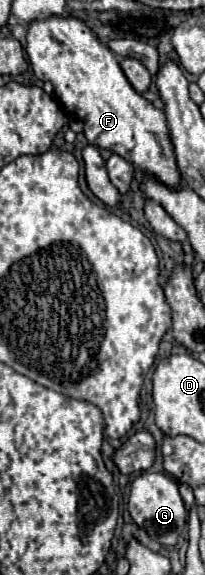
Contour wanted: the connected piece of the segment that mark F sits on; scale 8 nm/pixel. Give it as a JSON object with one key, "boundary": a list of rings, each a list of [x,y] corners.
{"boundary":[[[75,17],[33,21],[27,31],[25,51],[35,75],[41,81],[51,81],[65,111],[83,121],[85,137],[91,145],[111,149],[171,189],[181,185],[183,179],[177,169],[165,113],[131,87],[117,57],[83,21]]]}

